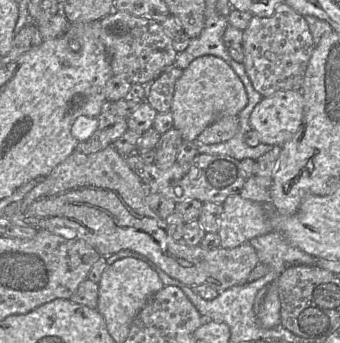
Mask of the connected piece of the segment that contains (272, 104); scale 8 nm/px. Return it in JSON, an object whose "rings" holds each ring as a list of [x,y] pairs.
{"rings":[[[300,90],[278,91],[263,97],[250,115],[250,126],[260,139],[260,143],[270,146],[282,146],[291,139],[302,124],[304,115],[304,98]]]}

